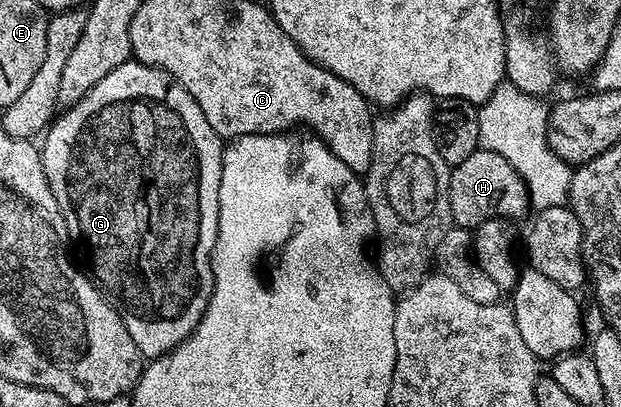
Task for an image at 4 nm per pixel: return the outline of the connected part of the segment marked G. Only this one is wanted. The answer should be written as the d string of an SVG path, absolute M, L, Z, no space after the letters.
M129 60L114 68L110 76L102 76L102 80L98 80L98 84L94 84L94 88L90 88L90 92L86 92L82 100L78 100L78 104L67 107L47 127L43 138L44 146L42 142L40 158L44 162L50 192L54 192L54 200L58 200L62 216L68 219L69 239L88 261L86 270L96 283L96 289L120 313L122 324L126 324L126 332L130 332L130 340L134 340L141 356L151 360L169 354L176 345L185 342L192 335L192 330L202 320L212 295L212 249L218 232L218 184L222 176L224 155L222 140L216 135L214 128L210 128L206 116L202 116L202 108L198 108L194 96L190 96L190 92L186 92L182 84L175 82L166 71L135 60Z

